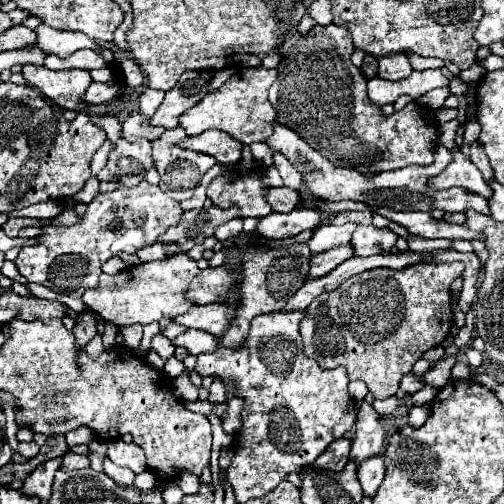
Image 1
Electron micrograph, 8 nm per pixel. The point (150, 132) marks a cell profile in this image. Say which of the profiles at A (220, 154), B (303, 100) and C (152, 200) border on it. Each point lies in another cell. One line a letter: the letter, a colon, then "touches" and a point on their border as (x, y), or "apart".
A: apart
B: apart
C: apart

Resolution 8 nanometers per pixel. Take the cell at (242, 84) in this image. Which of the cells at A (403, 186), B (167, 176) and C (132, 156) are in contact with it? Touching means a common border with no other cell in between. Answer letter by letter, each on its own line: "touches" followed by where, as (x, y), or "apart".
A: touches (273, 131)
B: touches (184, 129)
C: apart

